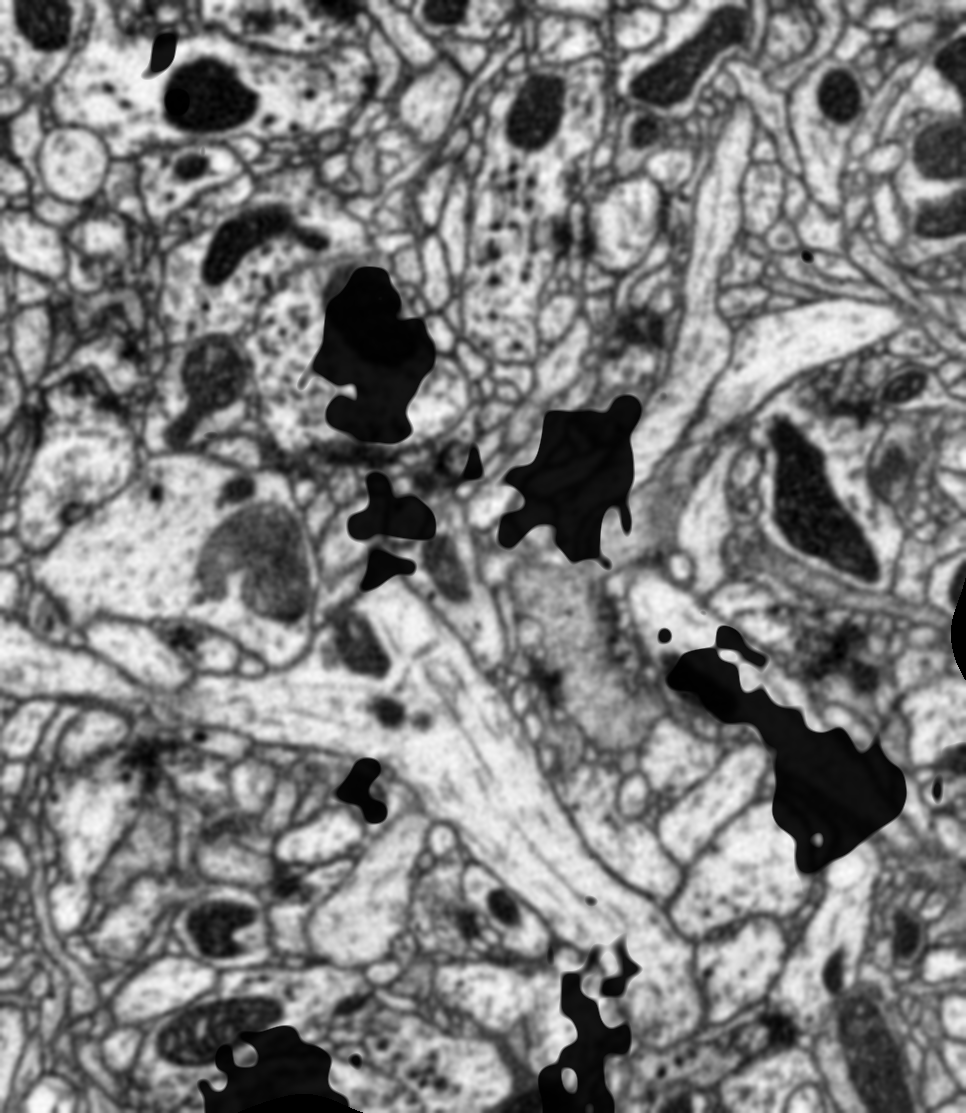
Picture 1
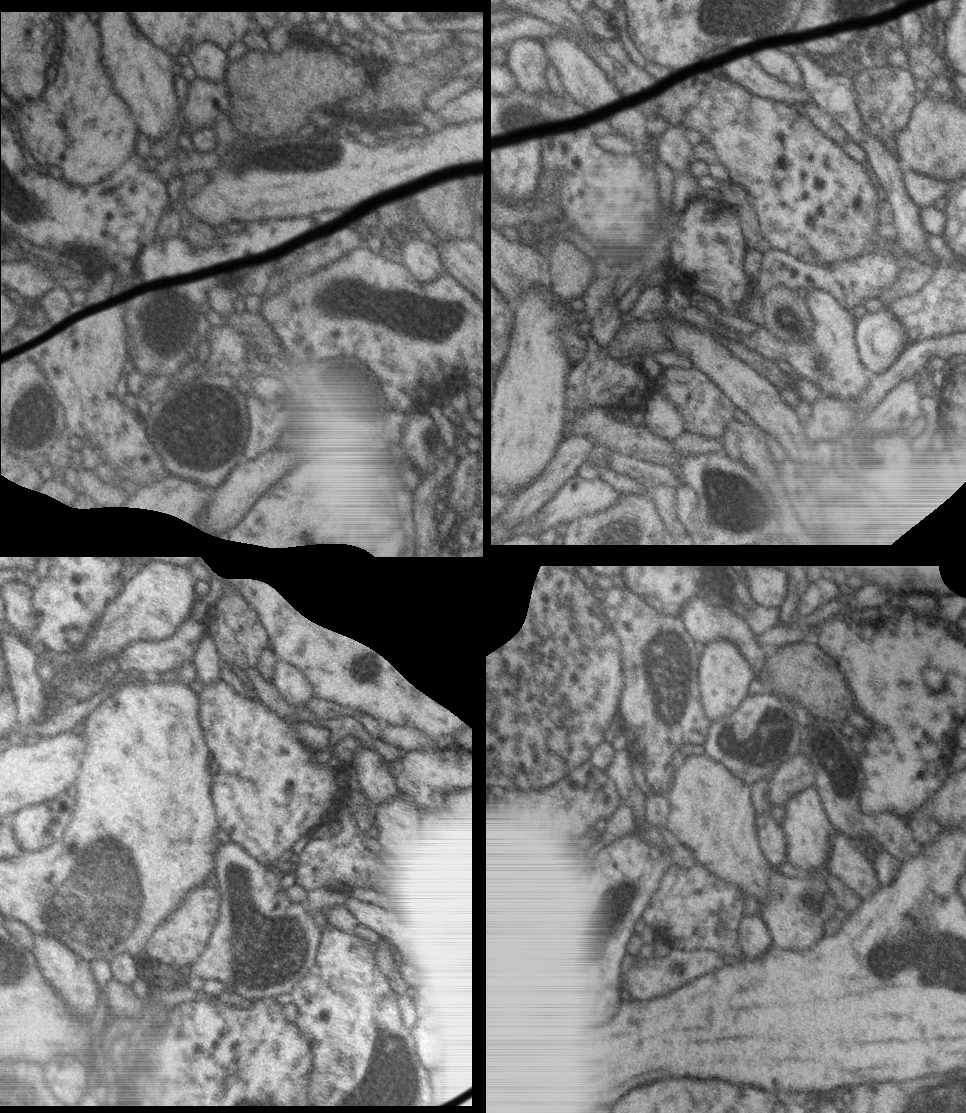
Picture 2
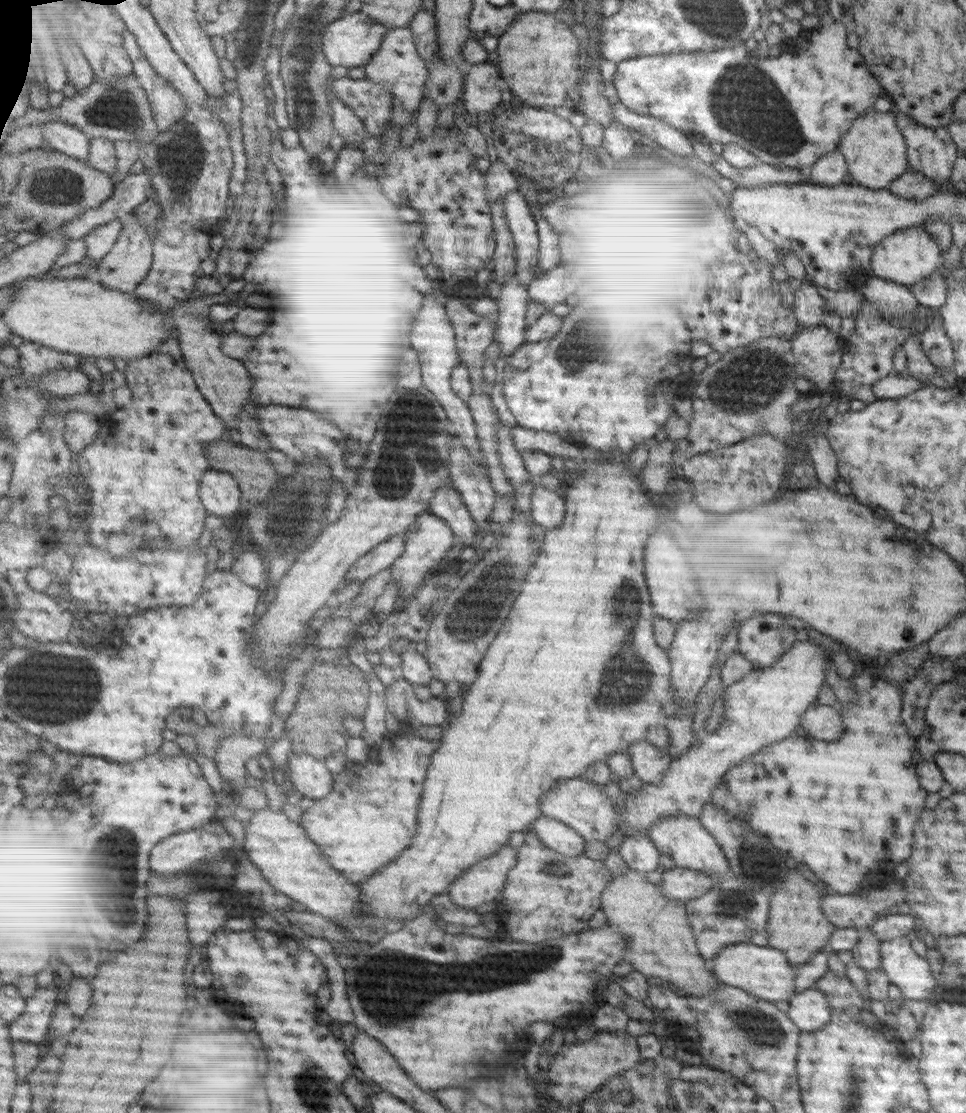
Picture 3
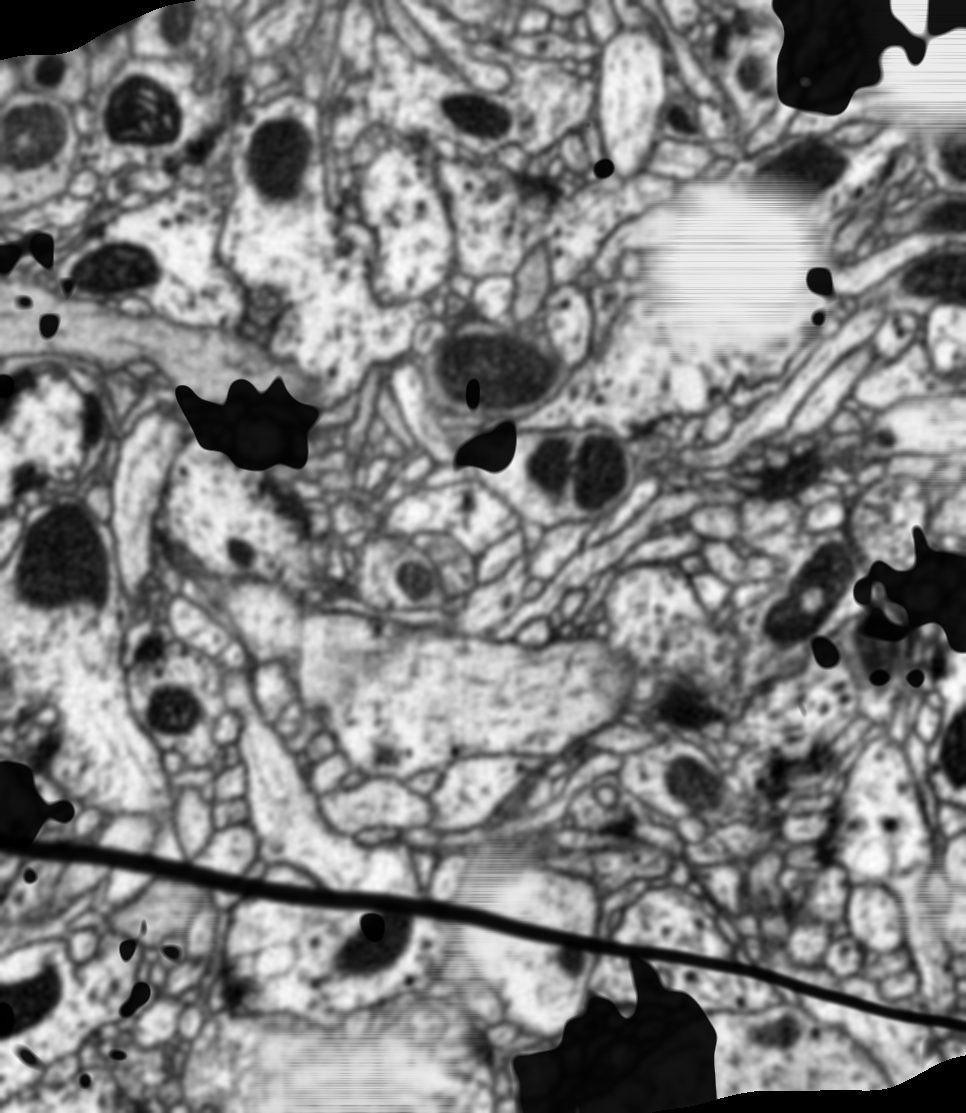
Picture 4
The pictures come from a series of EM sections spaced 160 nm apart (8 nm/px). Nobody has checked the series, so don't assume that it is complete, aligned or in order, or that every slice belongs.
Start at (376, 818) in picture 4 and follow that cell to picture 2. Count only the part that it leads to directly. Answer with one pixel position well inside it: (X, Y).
(142, 831)

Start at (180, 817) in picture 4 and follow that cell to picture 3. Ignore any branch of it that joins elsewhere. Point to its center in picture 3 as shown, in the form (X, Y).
(679, 884)

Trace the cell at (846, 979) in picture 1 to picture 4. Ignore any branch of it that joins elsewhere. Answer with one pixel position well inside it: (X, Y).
(162, 251)

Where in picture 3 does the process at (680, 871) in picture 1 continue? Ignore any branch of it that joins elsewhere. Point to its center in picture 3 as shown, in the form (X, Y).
(369, 819)

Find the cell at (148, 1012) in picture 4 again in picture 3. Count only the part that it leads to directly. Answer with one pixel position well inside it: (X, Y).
(910, 973)

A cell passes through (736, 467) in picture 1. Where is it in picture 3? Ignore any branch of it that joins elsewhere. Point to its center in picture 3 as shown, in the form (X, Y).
(218, 493)

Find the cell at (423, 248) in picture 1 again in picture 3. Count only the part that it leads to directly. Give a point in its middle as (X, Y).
(523, 230)

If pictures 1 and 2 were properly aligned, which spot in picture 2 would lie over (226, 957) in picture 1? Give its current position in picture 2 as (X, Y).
(725, 716)

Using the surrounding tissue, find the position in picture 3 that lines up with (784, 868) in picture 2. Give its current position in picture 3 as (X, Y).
(629, 839)

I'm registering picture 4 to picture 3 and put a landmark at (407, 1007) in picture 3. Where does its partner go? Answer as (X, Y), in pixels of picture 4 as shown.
(50, 571)

